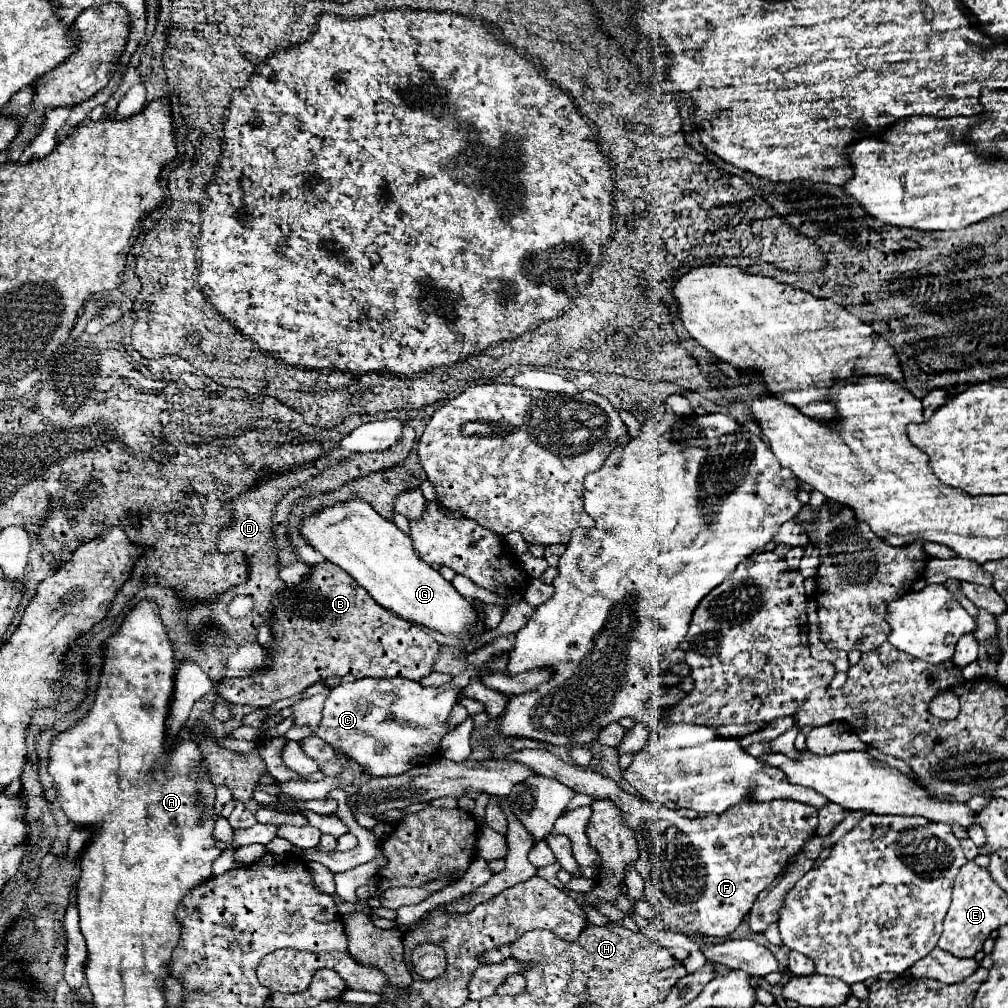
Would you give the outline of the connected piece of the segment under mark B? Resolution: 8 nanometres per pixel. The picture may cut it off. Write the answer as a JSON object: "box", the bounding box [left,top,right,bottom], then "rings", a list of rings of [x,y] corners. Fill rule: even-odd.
{"box":[214,562,438,708],"rings":[[[332,562],[312,564],[306,578],[296,586],[286,586],[278,592],[274,600],[274,608],[268,618],[272,640],[264,644],[268,650],[268,664],[244,678],[222,678],[214,684],[214,692],[232,704],[248,704],[254,708],[272,706],[276,700],[290,698],[294,694],[304,692],[308,686],[326,680],[328,676],[342,678],[390,678],[402,676],[420,682],[432,672],[432,654],[438,654],[436,642],[432,644],[432,636],[426,634],[420,626],[384,610],[378,602],[372,602],[370,594],[340,566]]]}

